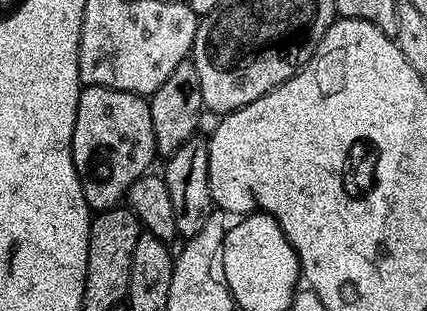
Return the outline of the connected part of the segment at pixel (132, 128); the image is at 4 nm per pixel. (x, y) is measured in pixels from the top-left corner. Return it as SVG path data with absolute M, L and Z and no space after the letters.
M105 86L81 89L78 112L74 116L72 159L89 210L99 212L121 205L132 185L153 169L152 161L157 160L158 153L148 104L145 95L134 92Z

